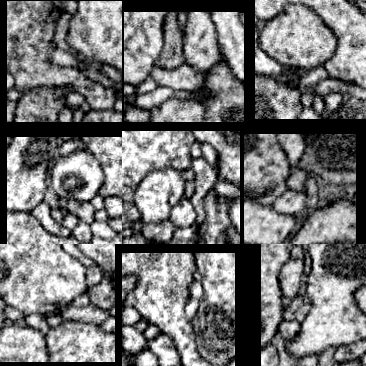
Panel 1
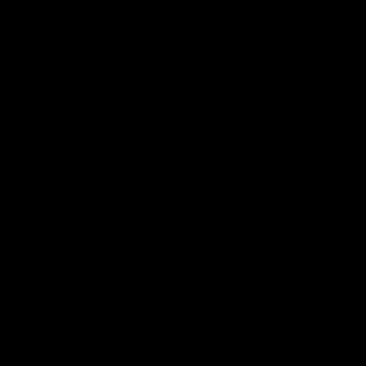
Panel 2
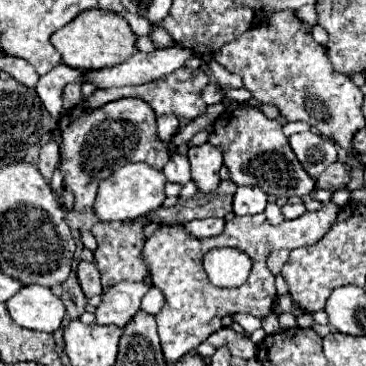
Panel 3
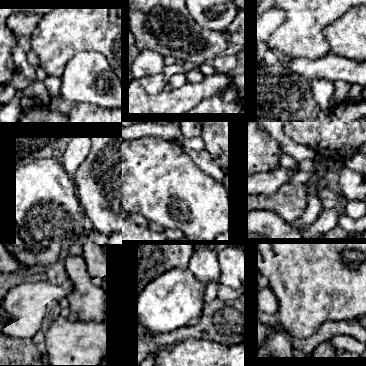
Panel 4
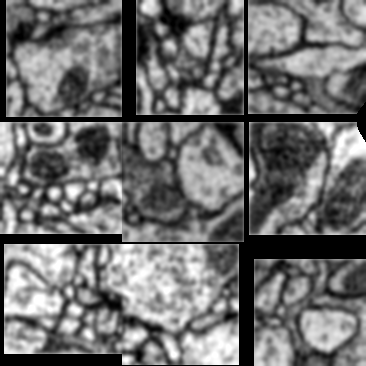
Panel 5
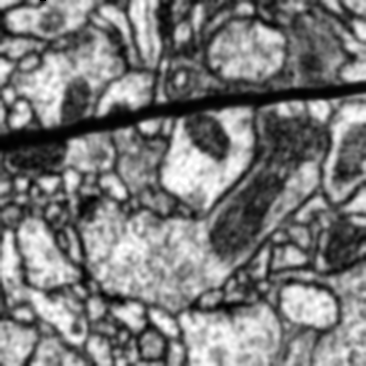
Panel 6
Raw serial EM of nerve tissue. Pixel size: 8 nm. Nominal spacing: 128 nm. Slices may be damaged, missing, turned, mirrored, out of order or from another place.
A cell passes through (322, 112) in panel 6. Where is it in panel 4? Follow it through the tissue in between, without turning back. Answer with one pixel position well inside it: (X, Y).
(75, 152)

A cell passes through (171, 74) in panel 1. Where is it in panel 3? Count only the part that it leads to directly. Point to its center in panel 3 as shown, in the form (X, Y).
(143, 68)

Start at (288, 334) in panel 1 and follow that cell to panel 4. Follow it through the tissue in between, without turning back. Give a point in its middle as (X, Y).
(87, 302)

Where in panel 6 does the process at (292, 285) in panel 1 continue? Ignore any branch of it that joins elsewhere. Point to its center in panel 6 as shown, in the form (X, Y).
(283, 257)

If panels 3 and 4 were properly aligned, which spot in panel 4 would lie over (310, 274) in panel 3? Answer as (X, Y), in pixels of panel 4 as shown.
(54, 44)

